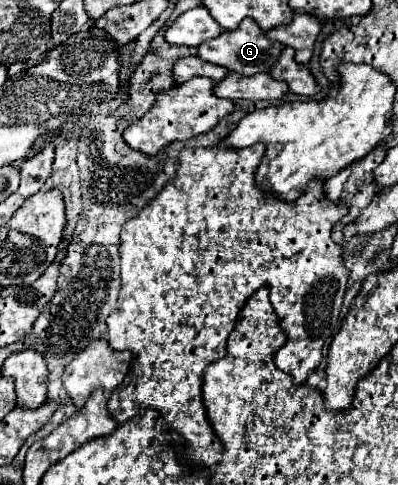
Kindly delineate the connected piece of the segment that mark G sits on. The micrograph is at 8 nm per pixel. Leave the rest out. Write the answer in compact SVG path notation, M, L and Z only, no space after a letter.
M244 19L238 29L234 31L222 31L216 39L210 39L206 43L202 43L198 47L198 57L226 67L228 71L236 71L240 75L256 75L256 73L268 73L270 67L276 63L276 59L280 57L282 45L278 41L272 41L264 35L264 31L252 21L252 19Z

